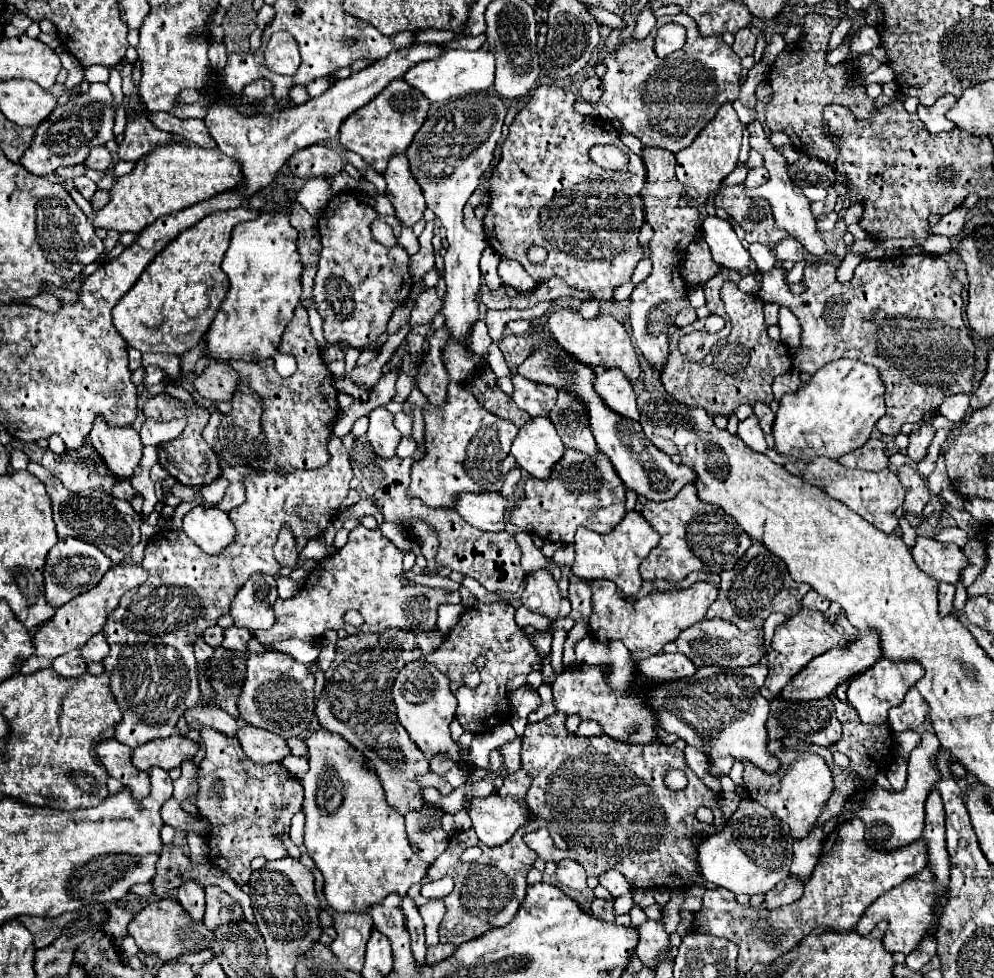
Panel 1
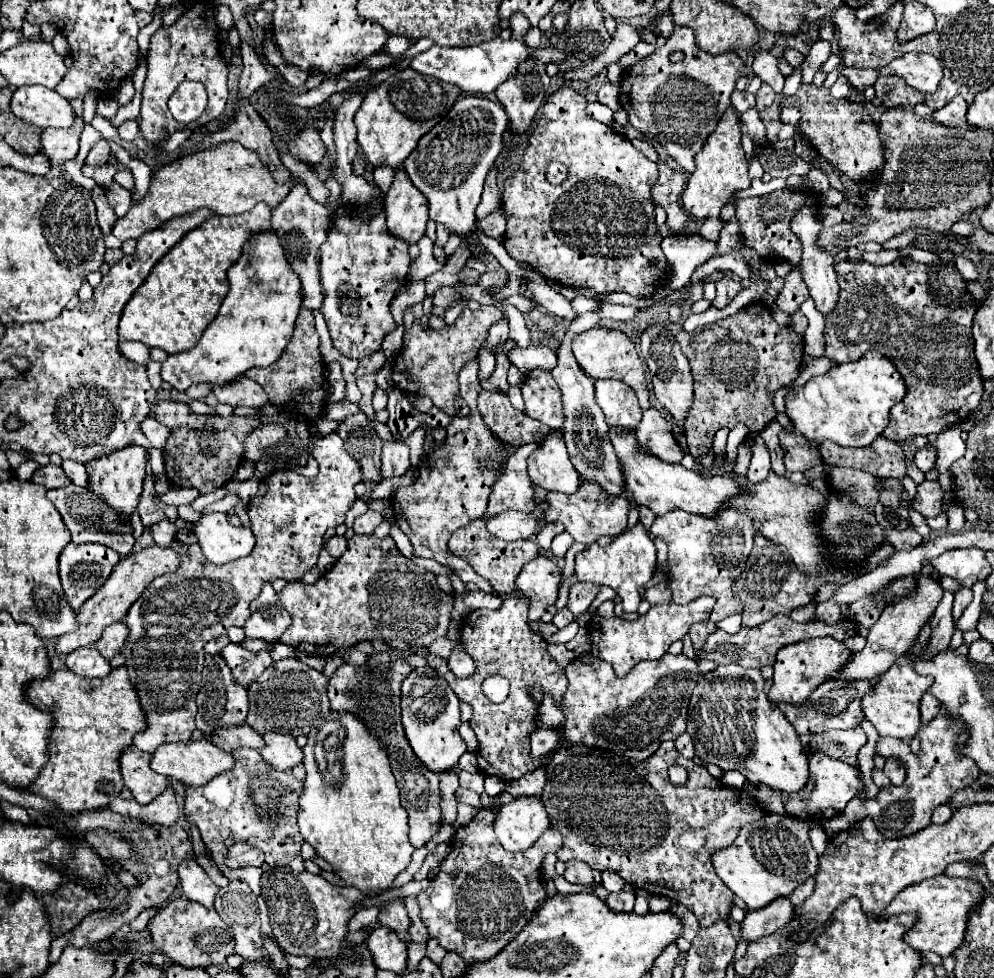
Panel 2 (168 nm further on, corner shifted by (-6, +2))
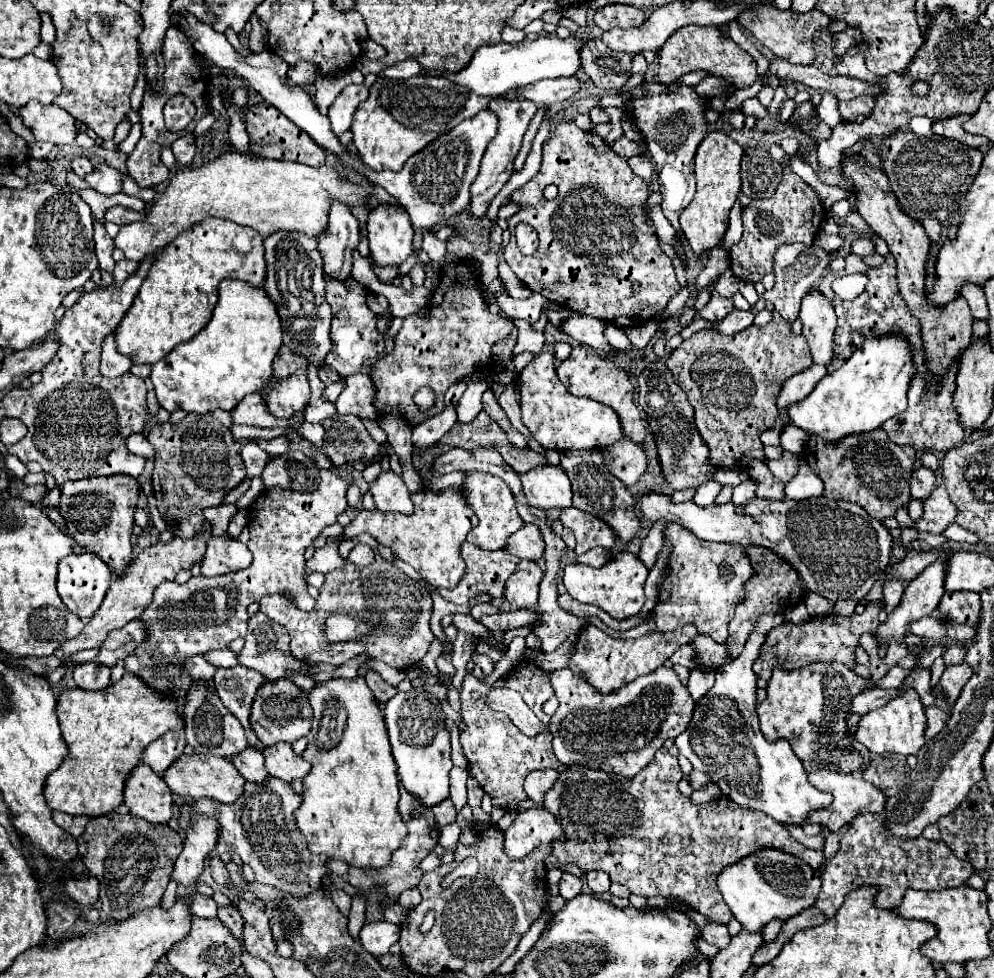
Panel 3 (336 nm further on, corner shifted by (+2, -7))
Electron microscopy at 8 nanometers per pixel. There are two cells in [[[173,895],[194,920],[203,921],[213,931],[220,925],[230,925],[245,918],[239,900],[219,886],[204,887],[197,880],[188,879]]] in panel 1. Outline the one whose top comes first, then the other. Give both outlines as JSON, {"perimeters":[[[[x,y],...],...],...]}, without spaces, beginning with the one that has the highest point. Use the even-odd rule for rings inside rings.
{"perimeters":[[[[188,879],[176,889],[173,895],[194,920],[203,921],[205,914],[204,886],[200,885],[197,880]]],[[[205,886],[205,914],[203,923],[210,930],[220,925],[230,925],[245,918],[239,900],[232,898],[219,886]]]]}

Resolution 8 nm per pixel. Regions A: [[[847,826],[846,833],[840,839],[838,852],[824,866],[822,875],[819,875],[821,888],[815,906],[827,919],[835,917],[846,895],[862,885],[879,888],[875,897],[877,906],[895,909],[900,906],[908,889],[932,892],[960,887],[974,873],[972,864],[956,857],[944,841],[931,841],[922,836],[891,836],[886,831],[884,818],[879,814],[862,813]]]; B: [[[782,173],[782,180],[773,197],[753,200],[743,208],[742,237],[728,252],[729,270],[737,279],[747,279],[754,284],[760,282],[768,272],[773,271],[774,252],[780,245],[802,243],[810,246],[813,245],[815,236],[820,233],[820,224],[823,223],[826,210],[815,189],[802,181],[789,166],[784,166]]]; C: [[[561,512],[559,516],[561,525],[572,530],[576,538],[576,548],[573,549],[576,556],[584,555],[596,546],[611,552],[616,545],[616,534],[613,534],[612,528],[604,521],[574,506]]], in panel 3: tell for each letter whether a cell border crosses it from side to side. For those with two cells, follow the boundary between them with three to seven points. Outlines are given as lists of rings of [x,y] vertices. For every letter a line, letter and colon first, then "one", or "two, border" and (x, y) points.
A: one
B: one
C: one

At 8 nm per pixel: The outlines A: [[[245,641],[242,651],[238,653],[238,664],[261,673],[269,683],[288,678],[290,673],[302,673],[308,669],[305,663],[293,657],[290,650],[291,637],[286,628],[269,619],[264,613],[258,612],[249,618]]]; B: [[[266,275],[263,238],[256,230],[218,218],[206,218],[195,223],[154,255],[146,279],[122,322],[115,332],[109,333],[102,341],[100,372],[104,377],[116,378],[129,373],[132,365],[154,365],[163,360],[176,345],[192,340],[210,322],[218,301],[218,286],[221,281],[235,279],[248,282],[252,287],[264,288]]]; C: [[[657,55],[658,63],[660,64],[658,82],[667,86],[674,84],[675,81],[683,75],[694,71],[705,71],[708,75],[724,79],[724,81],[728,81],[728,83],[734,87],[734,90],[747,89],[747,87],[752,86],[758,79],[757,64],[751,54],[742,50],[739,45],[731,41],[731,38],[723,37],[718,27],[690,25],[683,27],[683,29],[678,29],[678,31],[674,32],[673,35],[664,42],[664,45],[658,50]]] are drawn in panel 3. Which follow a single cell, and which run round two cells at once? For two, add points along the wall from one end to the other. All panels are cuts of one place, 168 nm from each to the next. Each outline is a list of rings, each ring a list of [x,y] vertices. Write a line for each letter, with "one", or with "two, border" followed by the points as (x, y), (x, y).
A: one
B: two, border (115, 332), (116, 349), (127, 356), (133, 364)
C: one

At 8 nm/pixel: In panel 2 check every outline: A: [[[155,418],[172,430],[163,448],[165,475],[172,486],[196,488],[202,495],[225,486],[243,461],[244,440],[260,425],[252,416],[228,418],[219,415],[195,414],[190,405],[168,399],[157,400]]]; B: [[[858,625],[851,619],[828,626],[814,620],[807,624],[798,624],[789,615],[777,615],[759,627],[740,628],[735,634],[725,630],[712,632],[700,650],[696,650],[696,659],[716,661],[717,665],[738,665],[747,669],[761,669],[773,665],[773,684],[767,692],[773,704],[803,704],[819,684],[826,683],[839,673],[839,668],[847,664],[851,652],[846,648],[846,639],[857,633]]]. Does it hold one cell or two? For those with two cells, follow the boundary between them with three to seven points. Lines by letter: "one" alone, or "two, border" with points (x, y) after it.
A: one
B: two, border (844, 641), (827, 634), (790, 643), (775, 654), (773, 665)

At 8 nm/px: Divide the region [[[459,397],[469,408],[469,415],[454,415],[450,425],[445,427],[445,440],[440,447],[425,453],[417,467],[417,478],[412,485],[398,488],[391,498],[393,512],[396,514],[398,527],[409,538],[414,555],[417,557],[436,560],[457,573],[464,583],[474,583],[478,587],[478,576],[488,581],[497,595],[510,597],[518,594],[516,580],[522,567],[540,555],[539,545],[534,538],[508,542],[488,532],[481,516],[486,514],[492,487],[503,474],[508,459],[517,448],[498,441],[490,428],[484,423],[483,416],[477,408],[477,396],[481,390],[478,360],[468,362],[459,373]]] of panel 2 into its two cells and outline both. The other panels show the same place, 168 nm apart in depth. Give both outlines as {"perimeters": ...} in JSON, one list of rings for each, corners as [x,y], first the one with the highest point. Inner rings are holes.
{"perimeters":[[[[477,359],[460,370],[458,380],[459,397],[469,408],[469,415],[452,416],[450,425],[445,427],[444,443],[434,451],[425,453],[417,467],[415,482],[398,488],[391,502],[398,527],[409,538],[415,556],[436,560],[447,569],[453,569],[462,582],[474,583],[478,587],[477,572],[466,560],[448,550],[448,541],[455,530],[486,514],[492,487],[517,448],[498,441],[477,408],[477,396],[481,390]]],[[[482,519],[470,521],[464,527],[454,531],[449,538],[448,550],[460,559],[466,560],[475,572],[488,581],[497,595],[510,597],[518,594],[516,580],[522,567],[529,561],[540,555],[539,545],[534,538],[524,540],[514,540],[508,542],[488,532],[487,526]]]]}

